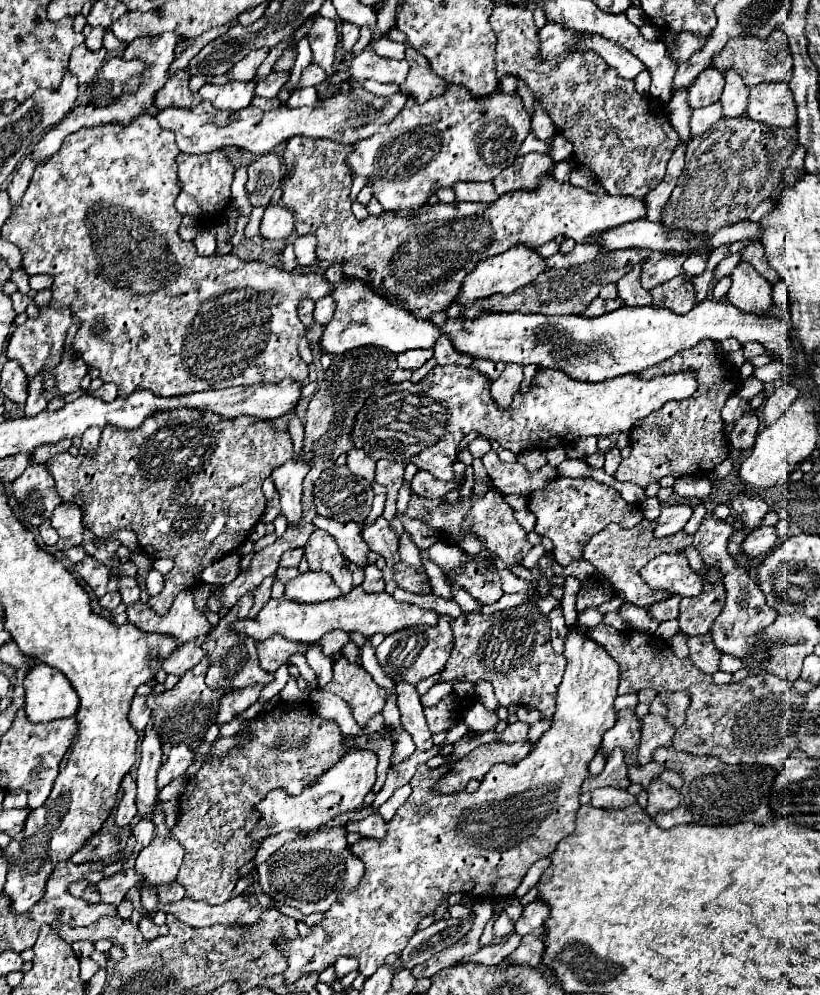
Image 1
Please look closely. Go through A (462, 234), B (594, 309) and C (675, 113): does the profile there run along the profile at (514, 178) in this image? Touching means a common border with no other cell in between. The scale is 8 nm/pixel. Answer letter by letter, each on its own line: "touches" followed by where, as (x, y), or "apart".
A: touches (527, 188)
B: apart
C: apart

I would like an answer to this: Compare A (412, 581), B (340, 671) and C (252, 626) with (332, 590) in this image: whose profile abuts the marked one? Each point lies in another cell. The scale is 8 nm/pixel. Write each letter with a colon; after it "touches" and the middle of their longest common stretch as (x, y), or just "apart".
A: apart
B: apart
C: touches (309, 602)

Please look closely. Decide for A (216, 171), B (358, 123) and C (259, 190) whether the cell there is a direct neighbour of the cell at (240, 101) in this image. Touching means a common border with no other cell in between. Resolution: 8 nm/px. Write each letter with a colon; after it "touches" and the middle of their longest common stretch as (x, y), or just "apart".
A: apart
B: touches (223, 109)
C: apart

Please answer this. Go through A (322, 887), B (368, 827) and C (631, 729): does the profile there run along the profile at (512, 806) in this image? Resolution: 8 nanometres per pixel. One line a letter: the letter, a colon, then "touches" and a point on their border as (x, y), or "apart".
A: touches (357, 884)
B: touches (377, 838)
C: touches (607, 730)

